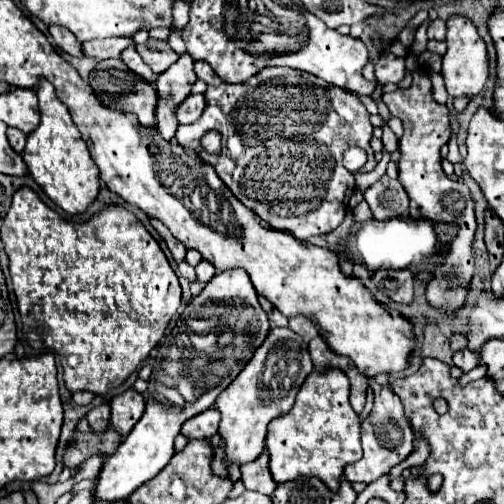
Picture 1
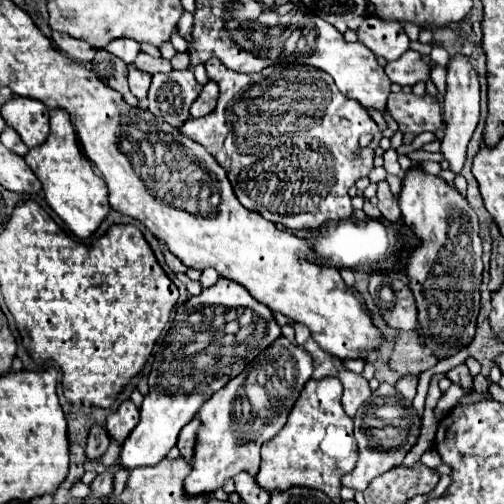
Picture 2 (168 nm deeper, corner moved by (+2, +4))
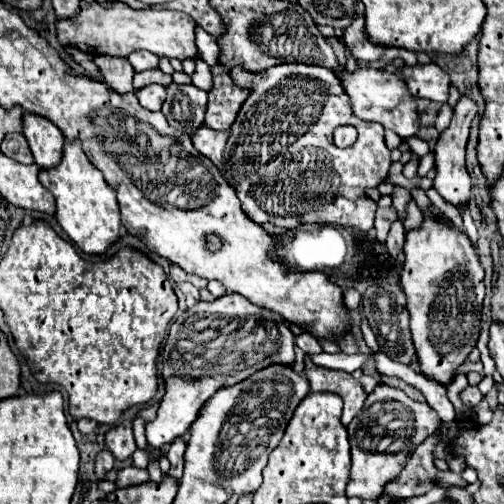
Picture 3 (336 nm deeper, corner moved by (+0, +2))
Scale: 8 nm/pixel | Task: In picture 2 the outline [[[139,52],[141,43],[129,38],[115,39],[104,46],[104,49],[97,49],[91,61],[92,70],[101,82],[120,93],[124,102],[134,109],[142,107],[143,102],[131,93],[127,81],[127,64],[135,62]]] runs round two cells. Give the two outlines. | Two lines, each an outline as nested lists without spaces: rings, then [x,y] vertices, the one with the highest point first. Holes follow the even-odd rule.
[[[115,39],[104,46],[105,52],[115,55],[126,64],[135,62],[135,58],[141,52],[141,43],[132,41],[132,39]]]
[[[97,49],[91,62],[94,74],[101,79],[103,84],[120,93],[124,102],[134,109],[143,106],[143,102],[131,93],[127,81],[127,64],[124,61],[103,49]]]

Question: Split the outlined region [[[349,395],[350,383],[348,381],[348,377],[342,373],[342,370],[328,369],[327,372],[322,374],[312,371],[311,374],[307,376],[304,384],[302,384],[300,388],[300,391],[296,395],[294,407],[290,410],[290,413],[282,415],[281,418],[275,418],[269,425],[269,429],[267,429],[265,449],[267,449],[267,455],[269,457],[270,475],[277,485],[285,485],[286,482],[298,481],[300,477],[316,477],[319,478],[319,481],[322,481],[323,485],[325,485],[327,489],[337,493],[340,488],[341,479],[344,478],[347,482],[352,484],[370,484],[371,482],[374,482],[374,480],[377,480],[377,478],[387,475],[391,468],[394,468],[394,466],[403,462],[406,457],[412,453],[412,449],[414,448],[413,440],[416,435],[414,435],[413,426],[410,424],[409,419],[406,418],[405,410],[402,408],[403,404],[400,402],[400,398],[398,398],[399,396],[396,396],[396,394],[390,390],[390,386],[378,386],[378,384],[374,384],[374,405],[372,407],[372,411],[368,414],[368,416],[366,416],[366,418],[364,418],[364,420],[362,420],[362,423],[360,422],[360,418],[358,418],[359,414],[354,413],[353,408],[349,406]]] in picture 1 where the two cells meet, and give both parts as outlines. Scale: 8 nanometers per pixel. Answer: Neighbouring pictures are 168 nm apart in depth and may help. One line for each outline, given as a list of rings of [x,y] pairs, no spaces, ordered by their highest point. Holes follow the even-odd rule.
[[[328,369],[322,374],[312,371],[307,376],[296,395],[294,407],[290,413],[282,415],[281,418],[275,418],[267,429],[265,449],[269,457],[270,475],[277,485],[298,481],[300,477],[316,477],[327,489],[335,493],[339,491],[345,467],[362,459],[363,456],[360,443],[361,422],[358,418],[359,414],[354,413],[353,408],[349,406],[349,395],[350,383],[342,370]]]
[[[374,384],[374,396],[372,411],[361,423],[362,459],[347,465],[344,470],[344,479],[352,484],[367,485],[377,478],[387,475],[391,468],[403,462],[414,448],[413,440],[416,435],[414,435],[409,419],[406,418],[399,396],[390,390],[390,386],[378,386],[378,384]]]

